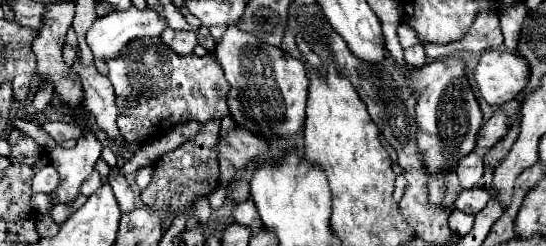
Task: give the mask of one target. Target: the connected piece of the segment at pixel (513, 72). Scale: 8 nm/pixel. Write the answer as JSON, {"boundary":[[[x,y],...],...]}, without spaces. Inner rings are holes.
{"boundary":[[[485,51],[475,67],[475,83],[481,97],[489,105],[503,105],[527,85],[529,63],[521,55],[511,55],[507,51]]]}

